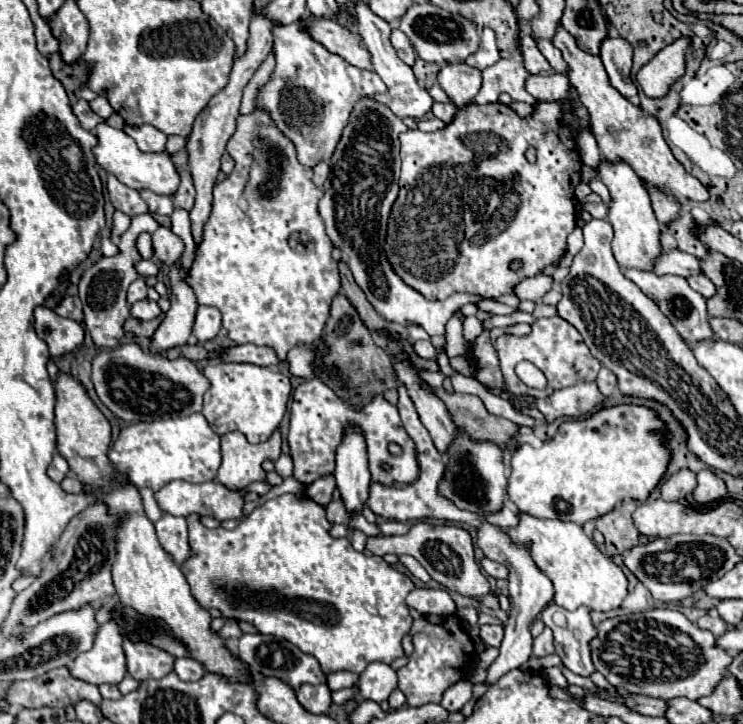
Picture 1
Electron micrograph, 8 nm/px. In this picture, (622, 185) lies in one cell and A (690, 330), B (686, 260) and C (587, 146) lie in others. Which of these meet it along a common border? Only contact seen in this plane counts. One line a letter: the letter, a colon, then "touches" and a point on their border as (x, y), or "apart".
A: touches (639, 269)
B: touches (655, 260)
C: touches (598, 167)

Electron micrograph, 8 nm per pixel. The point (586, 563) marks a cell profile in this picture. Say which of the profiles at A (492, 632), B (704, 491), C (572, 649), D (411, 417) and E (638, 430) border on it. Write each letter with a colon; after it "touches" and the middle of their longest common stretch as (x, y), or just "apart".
A: apart
B: apart
C: touches (573, 609)
D: touches (517, 521)
E: touches (549, 518)

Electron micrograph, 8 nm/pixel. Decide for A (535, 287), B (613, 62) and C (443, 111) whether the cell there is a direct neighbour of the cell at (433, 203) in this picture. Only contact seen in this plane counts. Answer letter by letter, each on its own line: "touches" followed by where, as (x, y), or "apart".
A: touches (523, 279)
B: apart
C: touches (453, 117)

